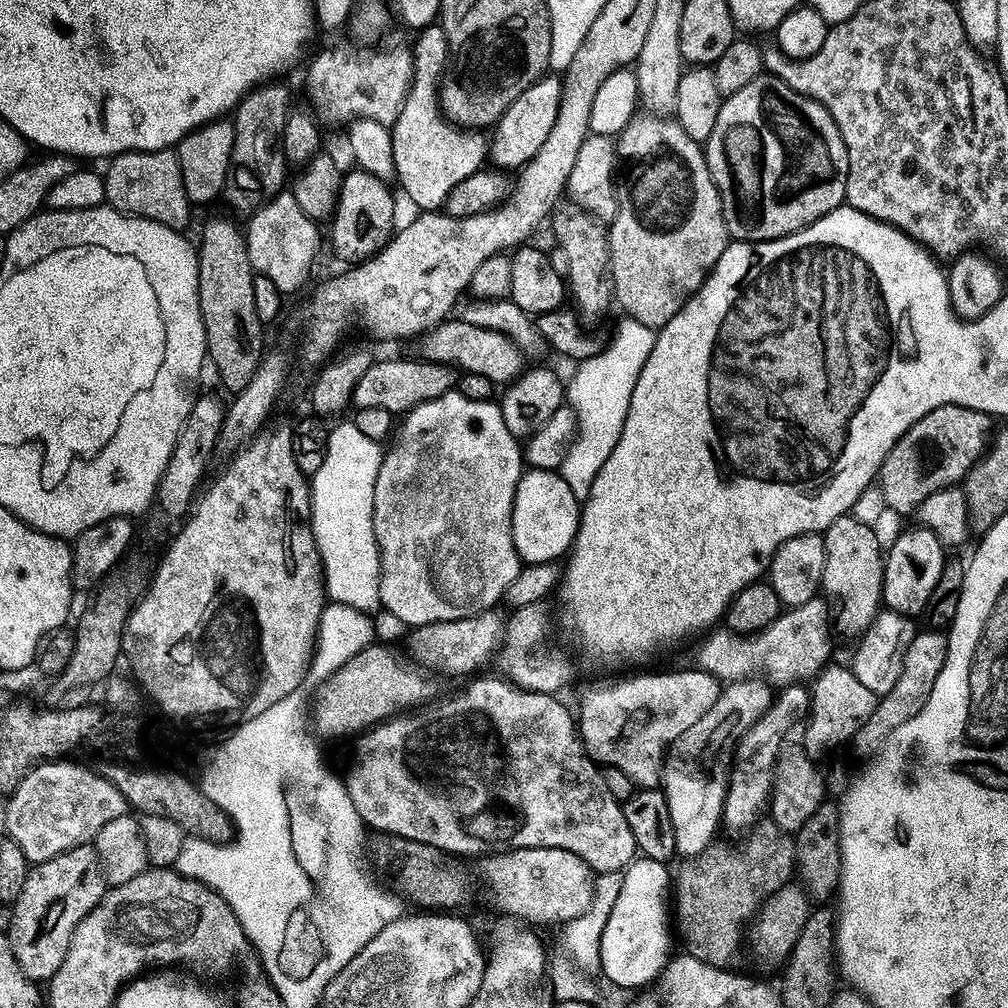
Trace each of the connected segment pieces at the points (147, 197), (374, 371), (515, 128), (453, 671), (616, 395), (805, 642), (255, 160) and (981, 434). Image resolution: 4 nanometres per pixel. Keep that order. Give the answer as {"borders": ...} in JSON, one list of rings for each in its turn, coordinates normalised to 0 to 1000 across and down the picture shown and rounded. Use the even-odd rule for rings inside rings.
{"borders":[[[[171,149],[161,151],[121,151],[110,160],[107,171],[102,172],[105,185],[105,199],[121,211],[144,214],[176,228],[186,227],[192,203],[185,194],[181,181],[181,169],[175,152]]],[[[420,355],[412,356],[374,356],[367,363],[367,367],[363,367],[359,375],[355,375],[355,383],[351,383],[349,401],[354,406],[387,407],[390,411],[404,411],[411,403],[419,399],[427,399],[438,391],[449,388],[454,373],[445,362],[428,361]]],[[[541,73],[536,78],[531,79],[498,113],[498,117],[487,128],[486,142],[484,144],[484,155],[493,168],[515,169],[538,149],[538,141],[546,134],[546,129],[550,129],[550,121],[554,117],[556,108],[556,98],[560,93],[560,85],[557,76],[552,73]]],[[[485,605],[477,607],[475,611],[463,611],[450,617],[412,620],[403,631],[406,647],[404,650],[426,668],[438,667],[440,671],[467,672],[472,669],[467,667],[482,662],[487,655],[489,658],[490,652],[495,648],[496,638],[500,635],[502,615],[494,608],[495,606]]],[[[626,315],[611,325],[611,334],[602,338],[601,344],[586,357],[576,357],[570,362],[571,370],[562,381],[562,401],[571,412],[571,428],[573,430],[560,457],[556,459],[555,470],[562,474],[562,482],[569,486],[572,496],[583,495],[585,482],[589,474],[593,474],[593,466],[597,466],[597,458],[605,454],[605,446],[613,442],[613,435],[617,431],[617,423],[621,419],[621,411],[625,407],[625,391],[629,391],[629,379],[633,379],[633,371],[637,363],[641,363],[641,355],[645,355],[645,347],[649,347],[651,329],[637,319]]],[[[811,593],[775,606],[770,616],[748,631],[734,631],[720,621],[703,626],[690,643],[689,662],[703,667],[715,677],[757,673],[767,680],[781,681],[808,676],[826,654],[827,623],[823,618],[823,605],[821,609],[816,597],[816,594]]],[[[278,81],[255,84],[238,99],[230,115],[233,133],[220,194],[232,209],[243,214],[250,213],[283,186],[286,162],[282,155],[281,137],[283,117],[290,101],[287,89],[274,82]]],[[[939,401],[923,407],[879,450],[871,469],[871,481],[886,508],[908,509],[913,500],[933,485],[951,481],[976,452],[986,432],[985,414],[958,403]]]]}

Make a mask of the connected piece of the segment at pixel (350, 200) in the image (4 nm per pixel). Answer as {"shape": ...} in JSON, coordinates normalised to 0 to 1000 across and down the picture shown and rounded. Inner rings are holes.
{"shape":[[[350,169],[340,172],[331,207],[333,215],[329,218],[329,248],[335,257],[342,258],[342,263],[360,262],[389,237],[394,225],[393,198],[385,187],[388,187],[386,180],[376,179],[366,171]]]}

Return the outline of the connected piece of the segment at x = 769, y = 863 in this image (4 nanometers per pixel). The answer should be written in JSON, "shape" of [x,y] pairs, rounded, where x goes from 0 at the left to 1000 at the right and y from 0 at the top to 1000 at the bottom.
{"shape":[[[770,825],[742,833],[734,842],[707,835],[686,855],[679,855],[672,869],[670,866],[669,913],[675,916],[678,943],[682,947],[700,954],[705,960],[721,961],[725,957],[722,955],[733,946],[734,932],[737,929],[739,932],[740,918],[754,898],[788,869],[787,842]]]}

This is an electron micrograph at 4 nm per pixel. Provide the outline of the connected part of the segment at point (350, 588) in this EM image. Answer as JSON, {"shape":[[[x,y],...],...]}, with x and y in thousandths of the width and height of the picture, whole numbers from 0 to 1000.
{"shape":[[[351,419],[337,421],[334,425],[330,424],[326,428],[325,438],[323,438],[323,454],[319,457],[319,463],[308,473],[308,483],[310,485],[310,529],[315,542],[317,560],[321,563],[321,586],[324,594],[330,599],[342,599],[351,605],[366,609],[372,608],[377,603],[377,551],[375,550],[375,538],[371,534],[369,507],[371,506],[371,478],[375,474],[378,455],[379,444],[374,438],[363,435],[363,431],[359,431],[359,427],[355,427],[355,423]]]}

